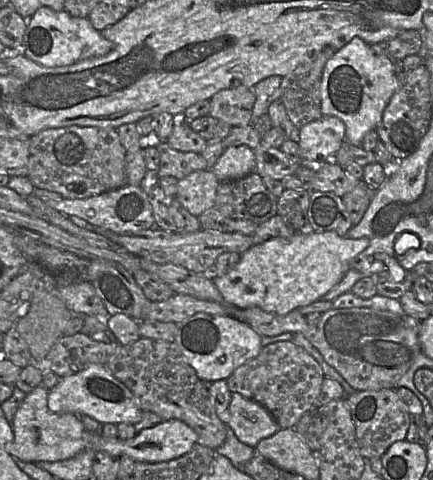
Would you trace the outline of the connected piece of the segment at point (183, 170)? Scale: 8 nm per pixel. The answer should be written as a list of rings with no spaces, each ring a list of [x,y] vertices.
[[[160,142],[156,148],[160,156],[156,171],[159,178],[173,176],[181,180],[194,171],[208,170],[205,159],[199,153],[175,150],[167,142]]]

